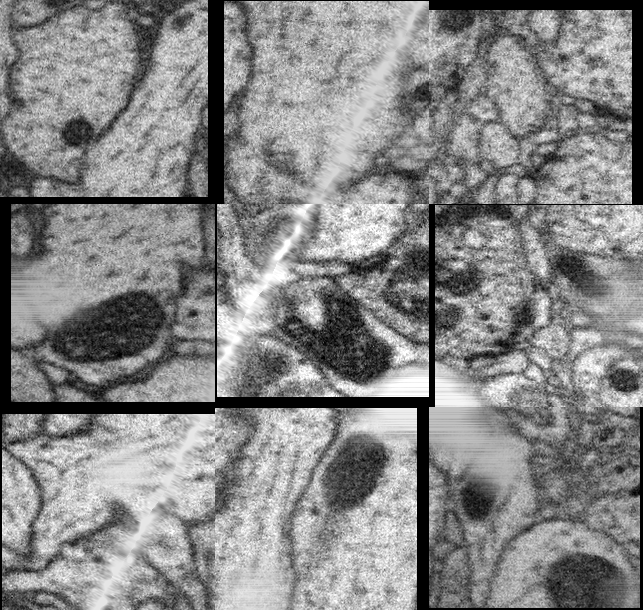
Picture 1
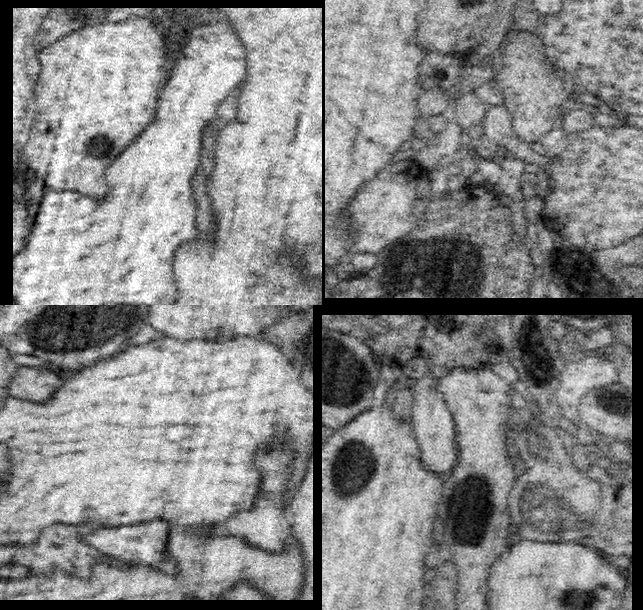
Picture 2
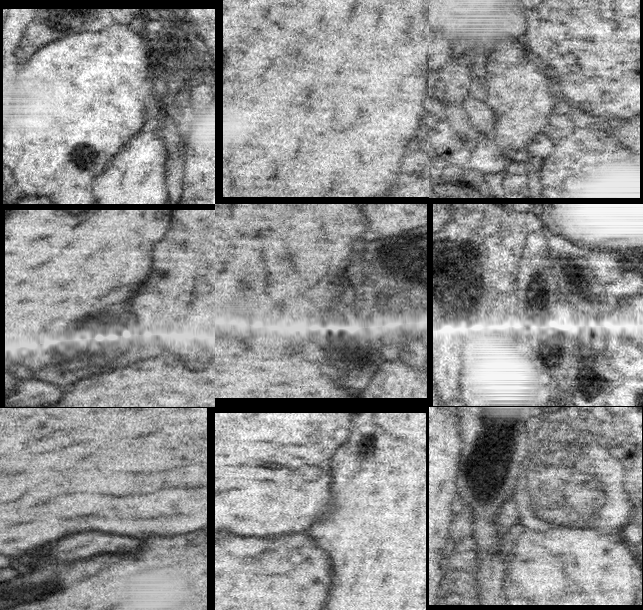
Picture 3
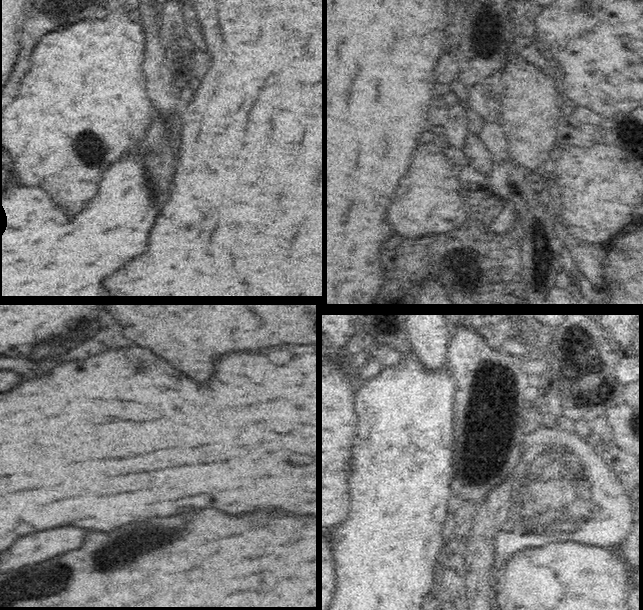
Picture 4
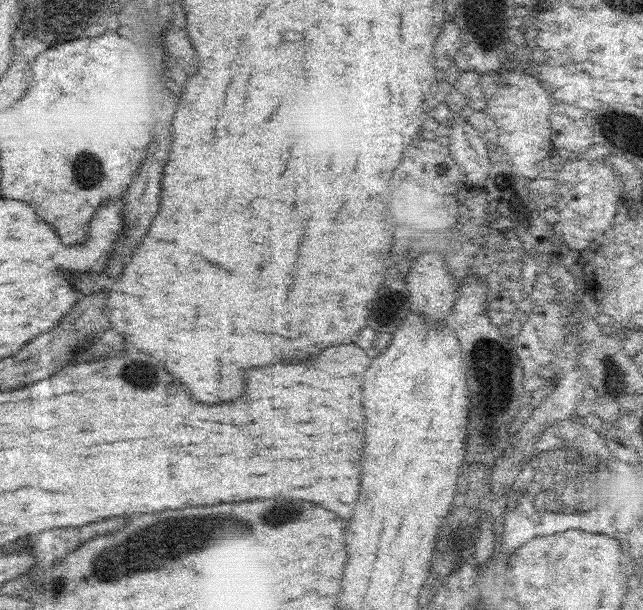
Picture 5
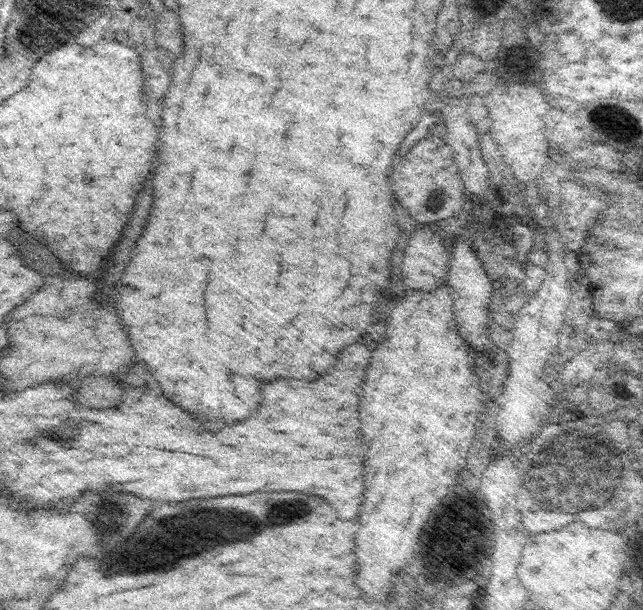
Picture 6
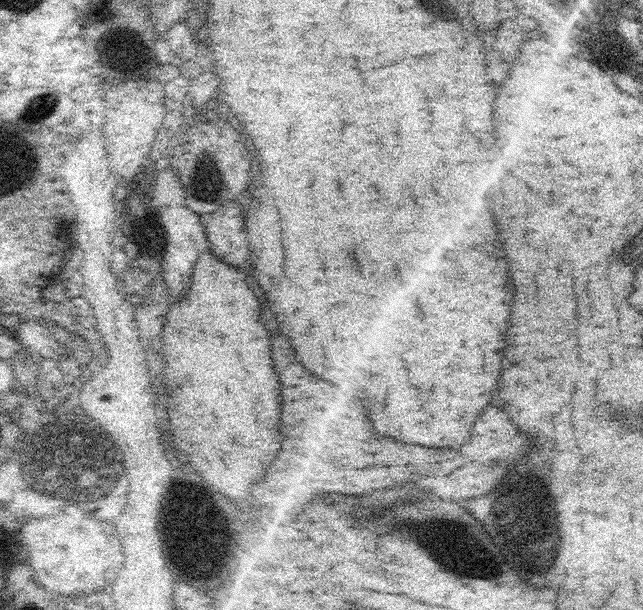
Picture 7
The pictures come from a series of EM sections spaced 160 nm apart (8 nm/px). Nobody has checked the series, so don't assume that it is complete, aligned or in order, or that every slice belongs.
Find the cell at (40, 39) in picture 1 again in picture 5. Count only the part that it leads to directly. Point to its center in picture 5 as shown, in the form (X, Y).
(77, 140)

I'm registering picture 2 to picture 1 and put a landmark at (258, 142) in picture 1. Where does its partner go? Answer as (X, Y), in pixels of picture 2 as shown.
(265, 143)

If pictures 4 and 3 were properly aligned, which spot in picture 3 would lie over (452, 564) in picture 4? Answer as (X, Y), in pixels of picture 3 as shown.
(461, 549)

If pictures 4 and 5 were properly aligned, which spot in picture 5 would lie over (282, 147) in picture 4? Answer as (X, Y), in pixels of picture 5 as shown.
(281, 157)

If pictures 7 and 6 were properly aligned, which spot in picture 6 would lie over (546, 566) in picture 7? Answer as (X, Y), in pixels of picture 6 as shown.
(92, 559)

